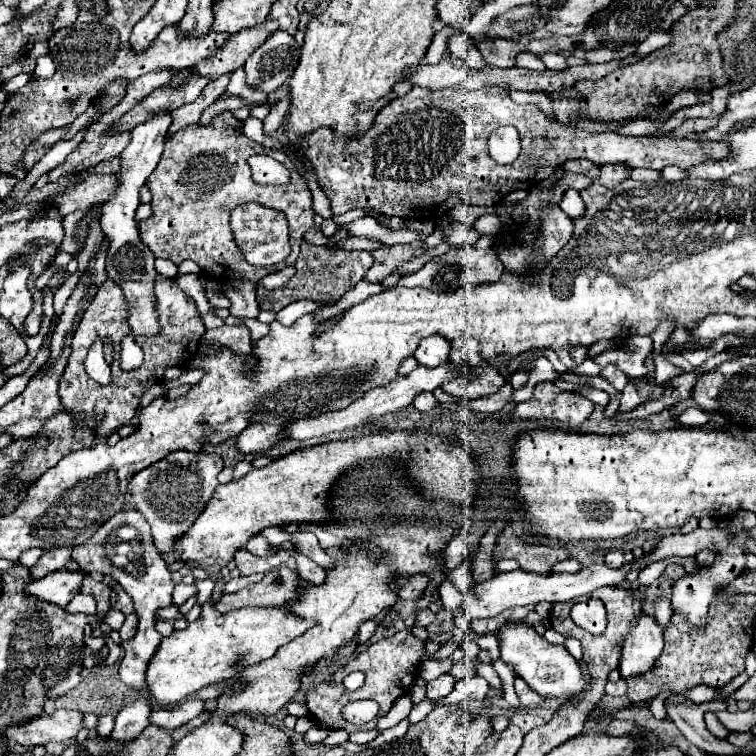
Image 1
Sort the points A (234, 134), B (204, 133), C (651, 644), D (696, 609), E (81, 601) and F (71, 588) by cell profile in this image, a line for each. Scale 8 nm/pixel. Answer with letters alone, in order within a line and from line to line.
A B
C
D
E
F

